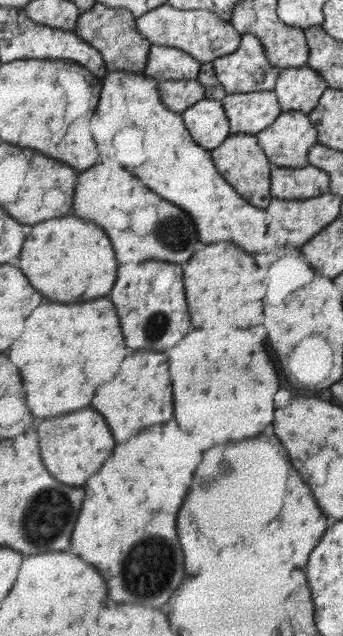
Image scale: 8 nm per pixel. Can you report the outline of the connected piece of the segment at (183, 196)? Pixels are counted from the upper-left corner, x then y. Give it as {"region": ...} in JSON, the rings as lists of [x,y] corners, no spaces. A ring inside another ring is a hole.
{"region":[[[108,71],[106,78],[102,80],[96,114],[92,117],[90,126],[100,146],[102,164],[110,164],[110,160],[116,162],[116,158],[112,158],[115,148],[112,146],[112,140],[126,126],[142,126],[148,130],[150,160],[144,164],[142,178],[144,182],[148,182],[148,186],[152,186],[152,190],[156,190],[158,194],[164,194],[164,198],[168,198],[170,202],[184,206],[184,210],[188,210],[192,218],[196,218],[196,224],[200,226],[202,242],[212,244],[212,242],[228,240],[228,242],[236,242],[236,246],[244,246],[244,250],[248,252],[260,252],[262,248],[266,248],[266,242],[270,242],[270,238],[266,238],[266,224],[268,224],[266,212],[258,210],[258,207],[254,208],[251,203],[240,198],[240,195],[224,180],[224,175],[220,174],[219,167],[216,166],[210,151],[200,146],[200,143],[197,143],[192,133],[188,131],[182,114],[169,110],[168,105],[162,101],[158,80],[148,77],[144,72]]]}

